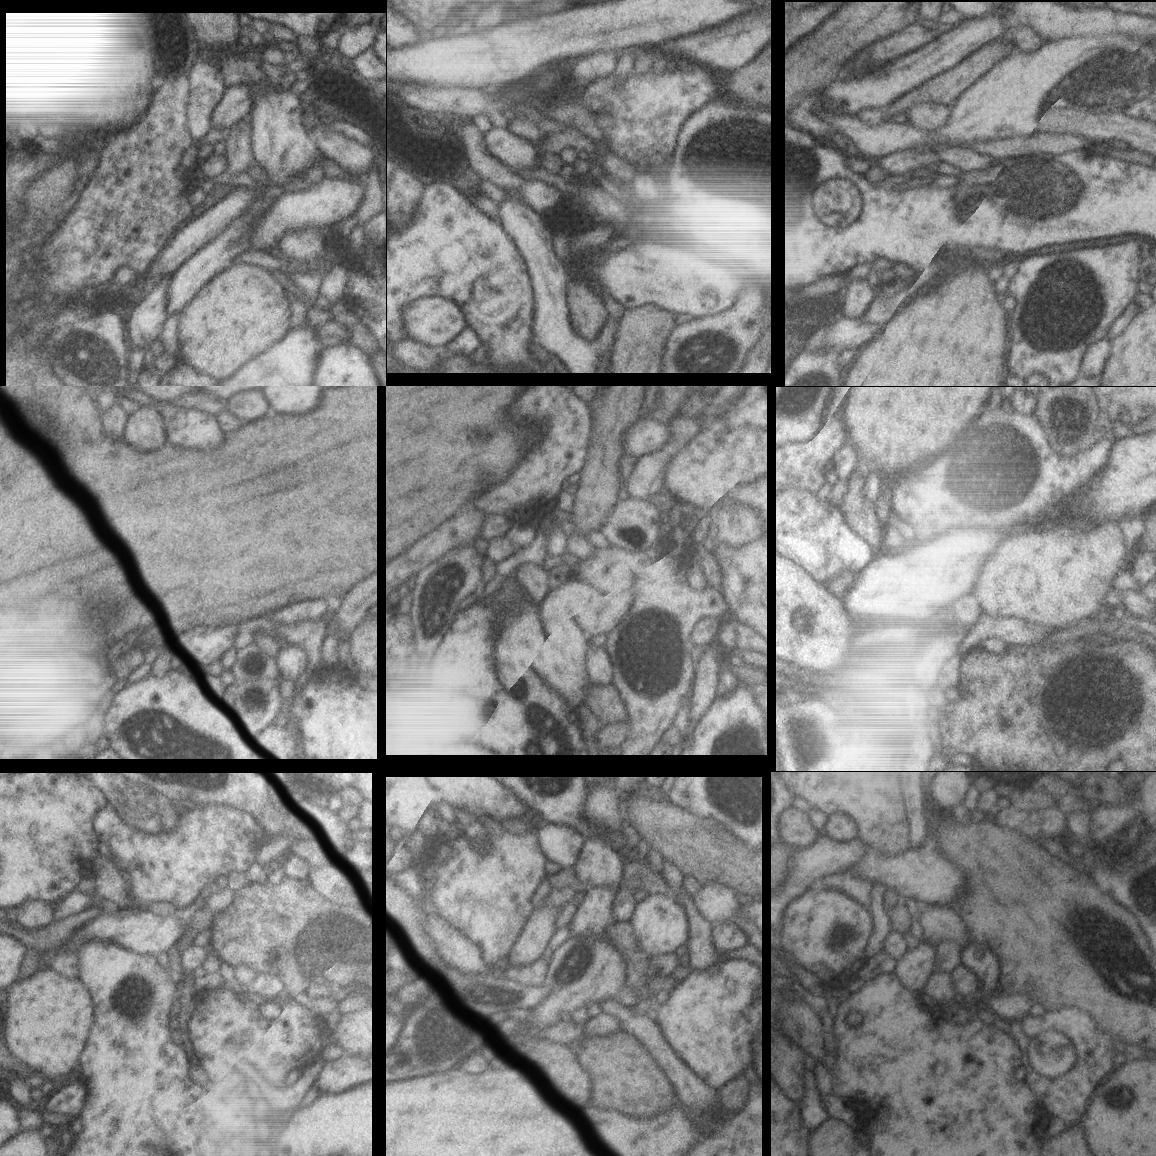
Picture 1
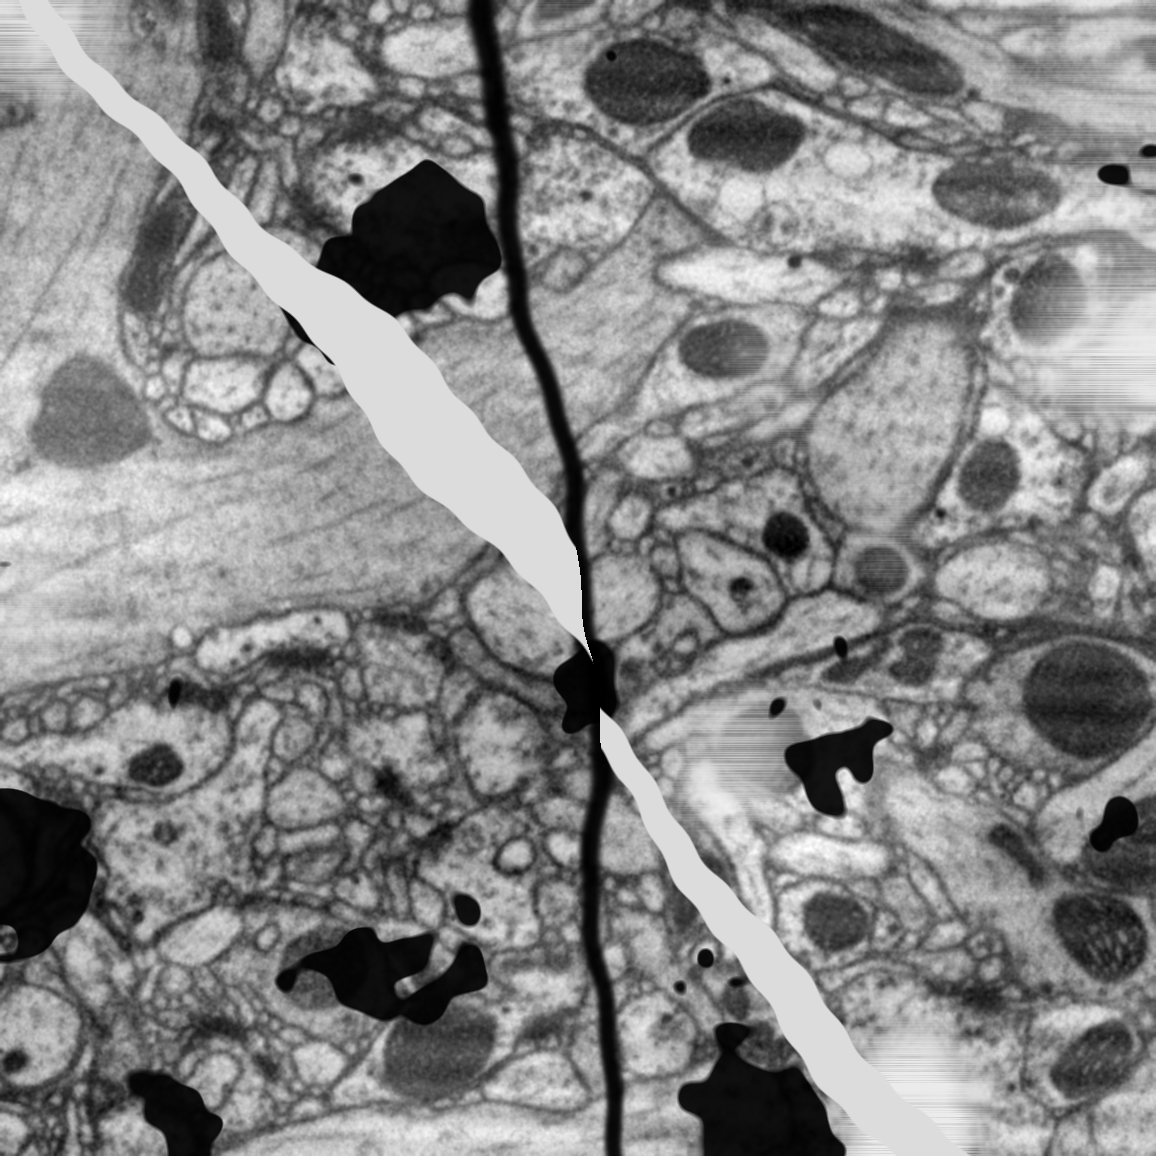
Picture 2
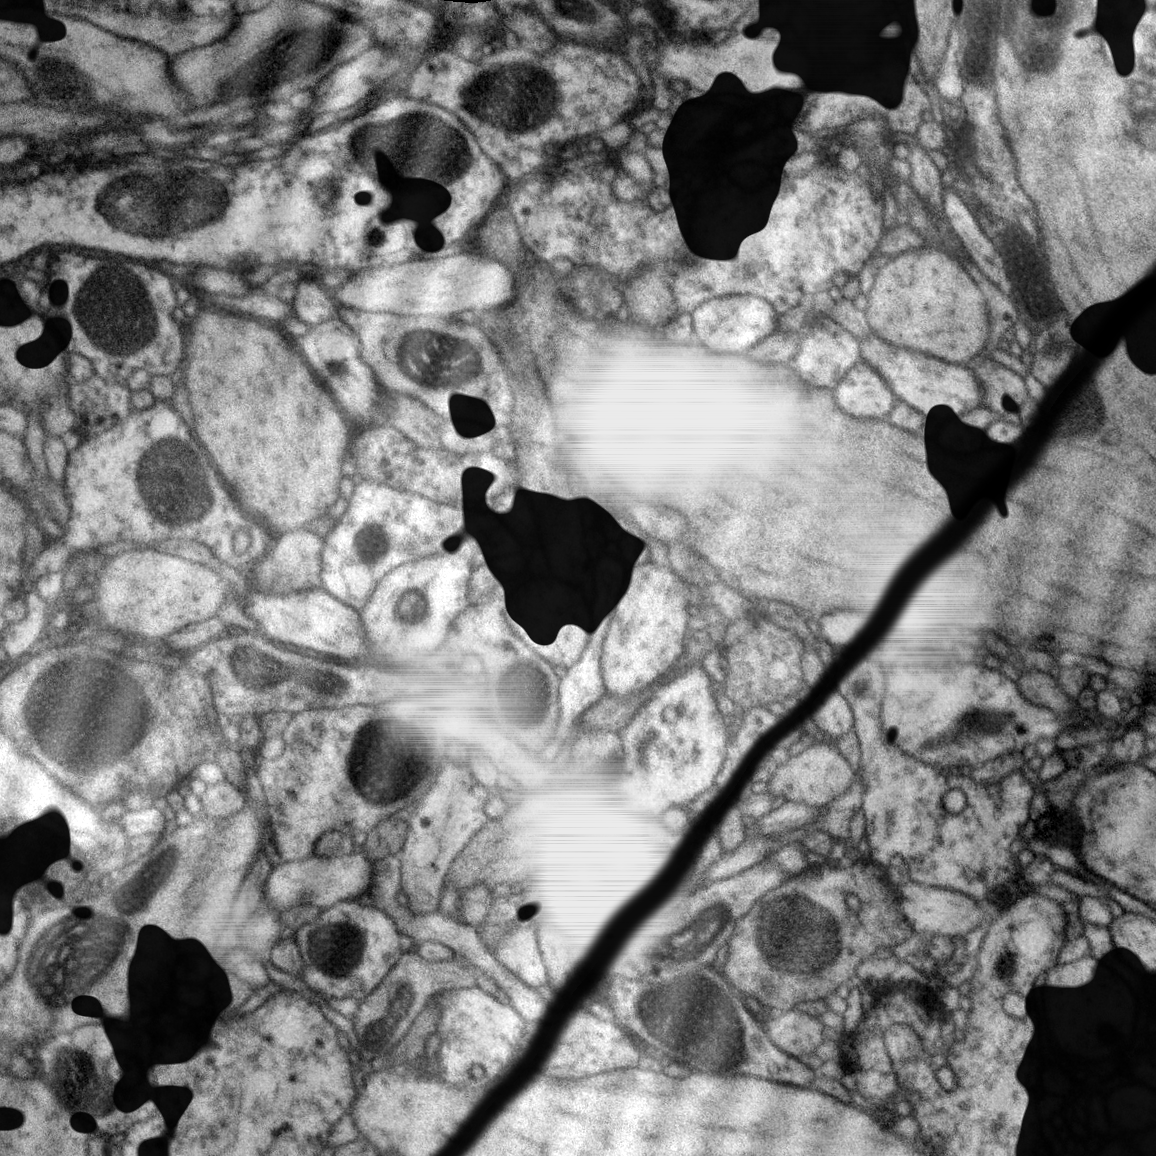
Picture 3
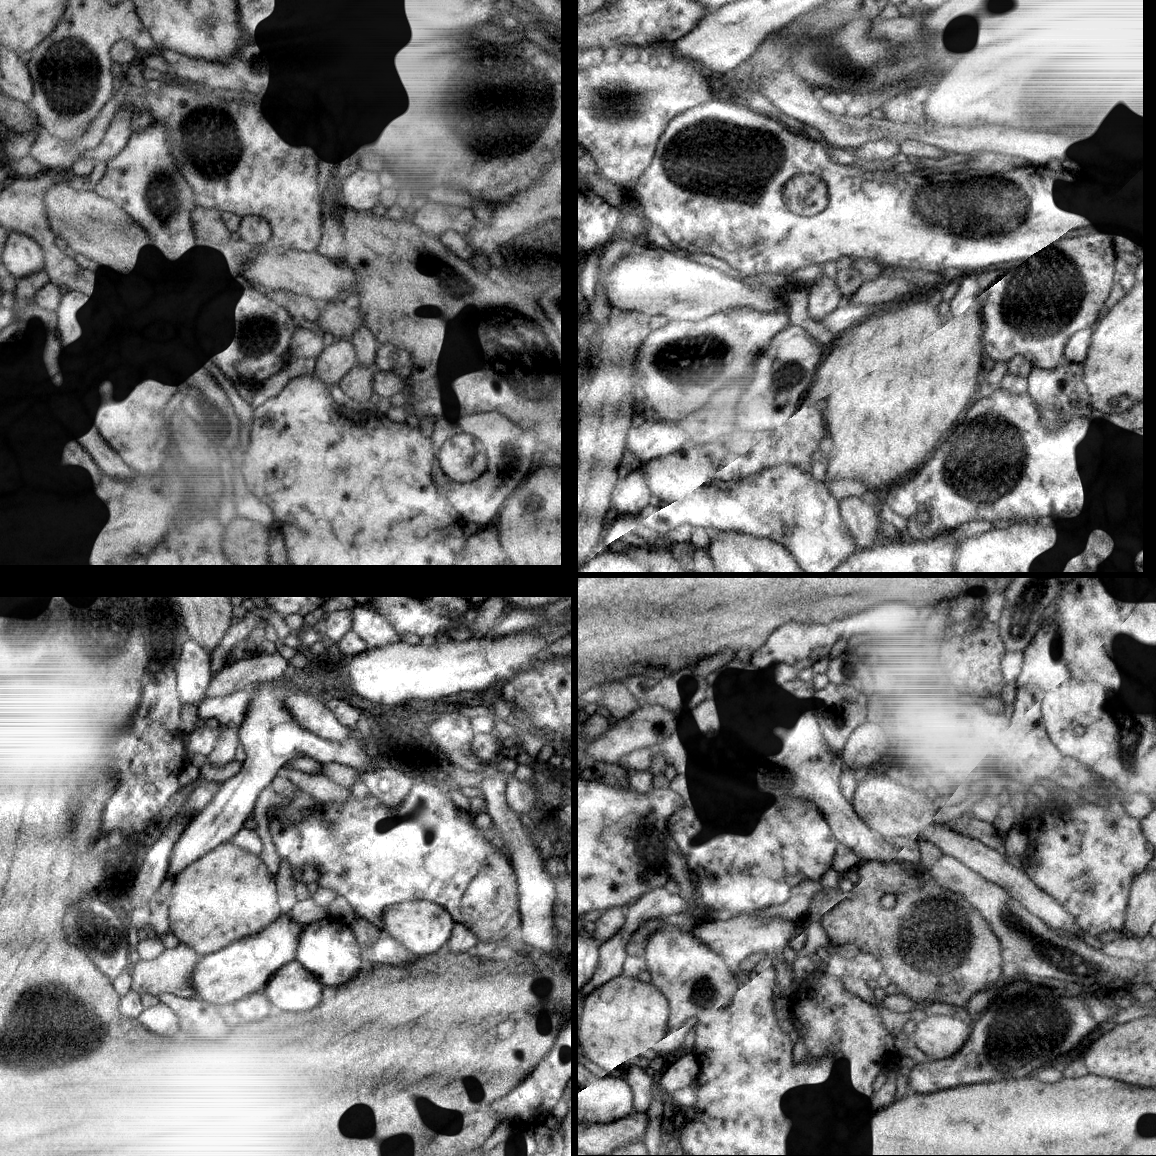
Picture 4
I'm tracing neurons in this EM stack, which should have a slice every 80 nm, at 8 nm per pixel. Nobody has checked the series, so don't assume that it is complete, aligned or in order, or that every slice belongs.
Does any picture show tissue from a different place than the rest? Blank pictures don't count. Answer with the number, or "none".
none

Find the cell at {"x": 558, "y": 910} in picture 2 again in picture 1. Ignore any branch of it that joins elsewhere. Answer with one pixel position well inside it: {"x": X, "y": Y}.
{"x": 539, "y": 932}

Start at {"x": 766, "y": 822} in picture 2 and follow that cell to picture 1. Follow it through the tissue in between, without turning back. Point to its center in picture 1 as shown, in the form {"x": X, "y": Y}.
{"x": 796, "y": 828}

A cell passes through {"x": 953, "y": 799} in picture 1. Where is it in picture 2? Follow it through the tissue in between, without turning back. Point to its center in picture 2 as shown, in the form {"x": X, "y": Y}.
{"x": 954, "y": 780}

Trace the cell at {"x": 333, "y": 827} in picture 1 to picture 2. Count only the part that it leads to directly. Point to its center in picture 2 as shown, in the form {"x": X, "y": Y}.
{"x": 305, "y": 799}

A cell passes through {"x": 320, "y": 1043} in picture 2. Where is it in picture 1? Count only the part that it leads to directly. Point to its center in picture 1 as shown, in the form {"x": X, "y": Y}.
{"x": 365, "y": 1032}

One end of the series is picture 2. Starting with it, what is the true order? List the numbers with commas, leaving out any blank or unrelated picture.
2, 3, 4, 1

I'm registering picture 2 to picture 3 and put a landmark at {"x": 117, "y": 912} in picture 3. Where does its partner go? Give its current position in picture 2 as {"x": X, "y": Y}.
{"x": 1059, "y": 892}

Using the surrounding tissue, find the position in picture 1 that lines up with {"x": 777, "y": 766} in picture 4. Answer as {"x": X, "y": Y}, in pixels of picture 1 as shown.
{"x": 206, "y": 745}

